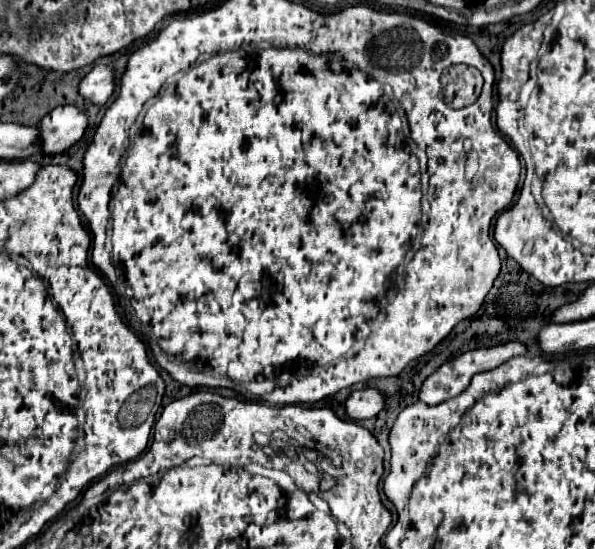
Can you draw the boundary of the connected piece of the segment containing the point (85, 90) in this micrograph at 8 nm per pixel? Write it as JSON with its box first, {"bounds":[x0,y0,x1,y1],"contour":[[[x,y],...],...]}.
{"bounds":[79,66,113,104],"contour":[[[95,66],[79,82],[79,94],[91,104],[105,104],[111,98],[113,88],[113,68],[109,66]]]}

